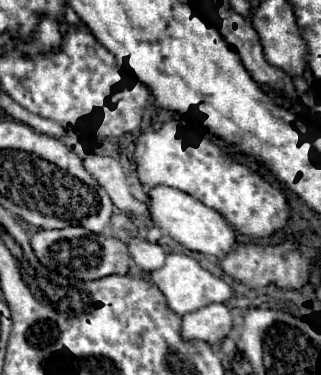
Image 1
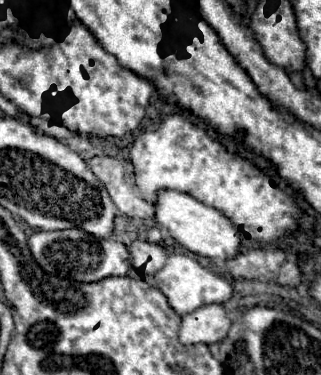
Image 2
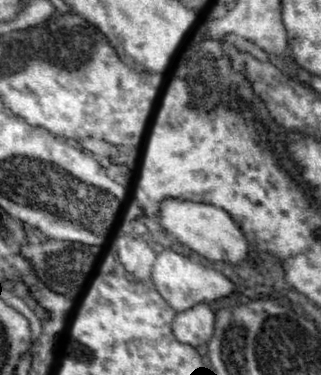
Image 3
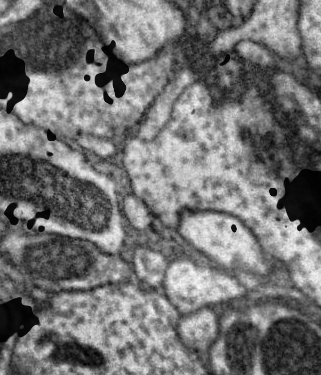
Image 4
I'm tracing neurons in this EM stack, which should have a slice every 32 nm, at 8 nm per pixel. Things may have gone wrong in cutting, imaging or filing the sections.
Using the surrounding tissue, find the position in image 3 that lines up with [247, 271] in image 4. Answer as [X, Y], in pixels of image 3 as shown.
[239, 267]

